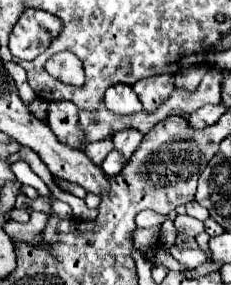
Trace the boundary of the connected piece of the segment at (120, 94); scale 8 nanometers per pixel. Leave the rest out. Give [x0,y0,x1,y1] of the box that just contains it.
[104,83,142,115]

